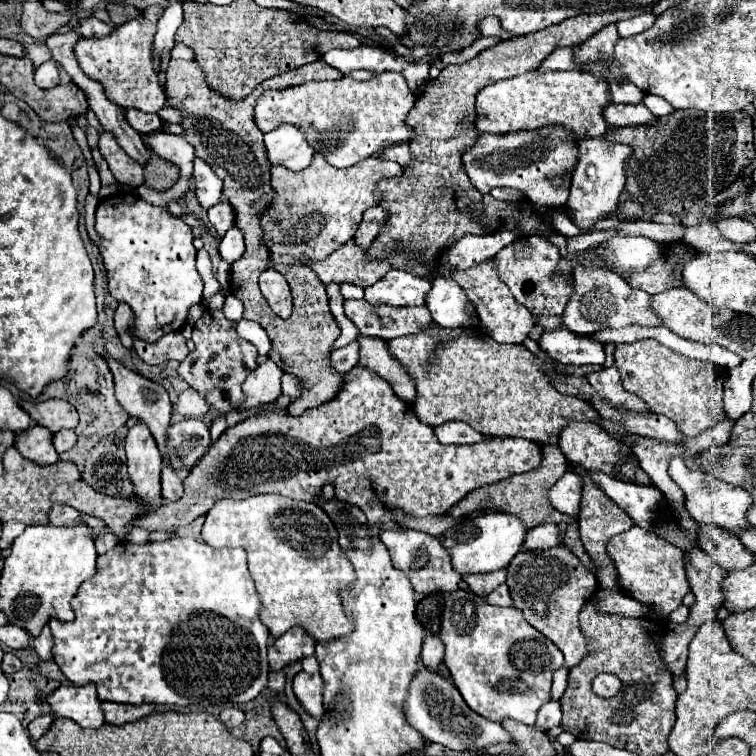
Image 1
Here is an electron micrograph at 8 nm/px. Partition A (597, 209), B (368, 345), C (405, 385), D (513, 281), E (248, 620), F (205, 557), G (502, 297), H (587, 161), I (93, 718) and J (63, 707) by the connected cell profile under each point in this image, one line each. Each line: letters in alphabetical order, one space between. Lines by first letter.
A H
B C
D
E F
G
I J

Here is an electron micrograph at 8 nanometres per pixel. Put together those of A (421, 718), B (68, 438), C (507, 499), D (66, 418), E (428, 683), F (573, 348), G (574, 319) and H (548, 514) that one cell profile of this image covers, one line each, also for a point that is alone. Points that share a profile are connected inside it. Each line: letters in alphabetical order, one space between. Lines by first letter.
A E
B
C H
D
F
G

